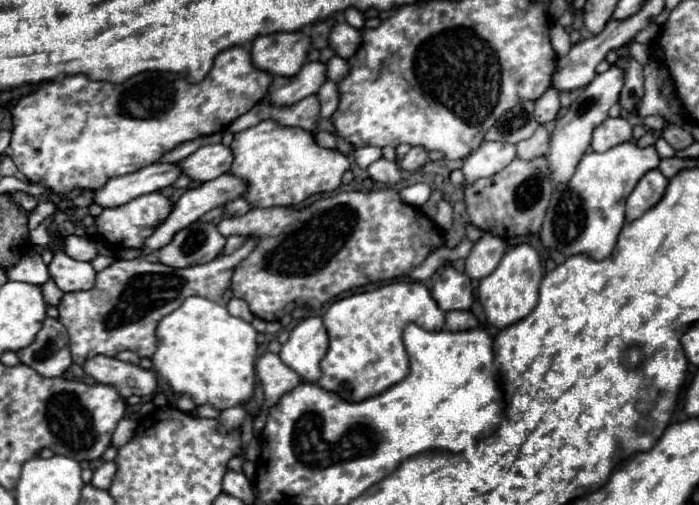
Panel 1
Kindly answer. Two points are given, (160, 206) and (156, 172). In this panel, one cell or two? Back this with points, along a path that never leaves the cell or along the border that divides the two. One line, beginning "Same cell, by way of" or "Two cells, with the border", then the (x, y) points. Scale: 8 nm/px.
Two cells, with the border (103, 208), (118, 207), (123, 205), (123, 203), (132, 201), (135, 197), (154, 193), (155, 191), (165, 191)

